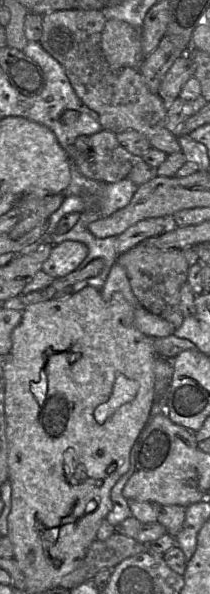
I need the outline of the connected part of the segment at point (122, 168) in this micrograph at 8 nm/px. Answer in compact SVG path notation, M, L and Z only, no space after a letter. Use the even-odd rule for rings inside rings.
M104 129L89 136L87 150L73 164L89 179L116 183L128 177L135 160L119 143L116 133Z

